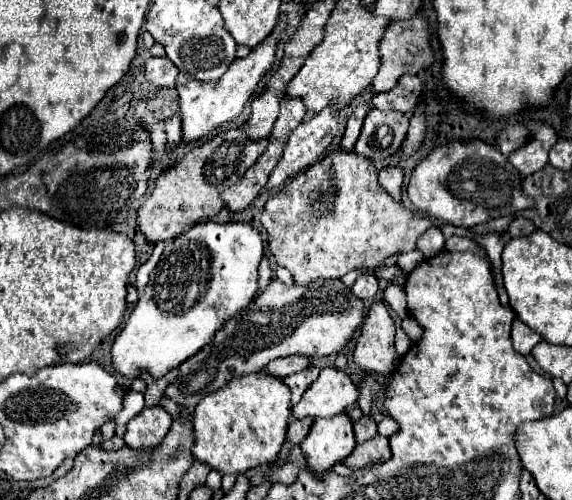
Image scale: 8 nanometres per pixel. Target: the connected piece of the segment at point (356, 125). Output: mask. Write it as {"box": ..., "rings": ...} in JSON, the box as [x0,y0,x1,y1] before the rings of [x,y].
{"box":[340,106,368,150],"rings":[[[358,106],[356,112],[352,112],[352,116],[348,118],[348,124],[346,124],[346,132],[342,136],[342,142],[340,142],[340,148],[344,150],[352,150],[358,136],[360,136],[360,130],[362,130],[362,122],[364,122],[364,116],[368,112],[368,106]]]}

